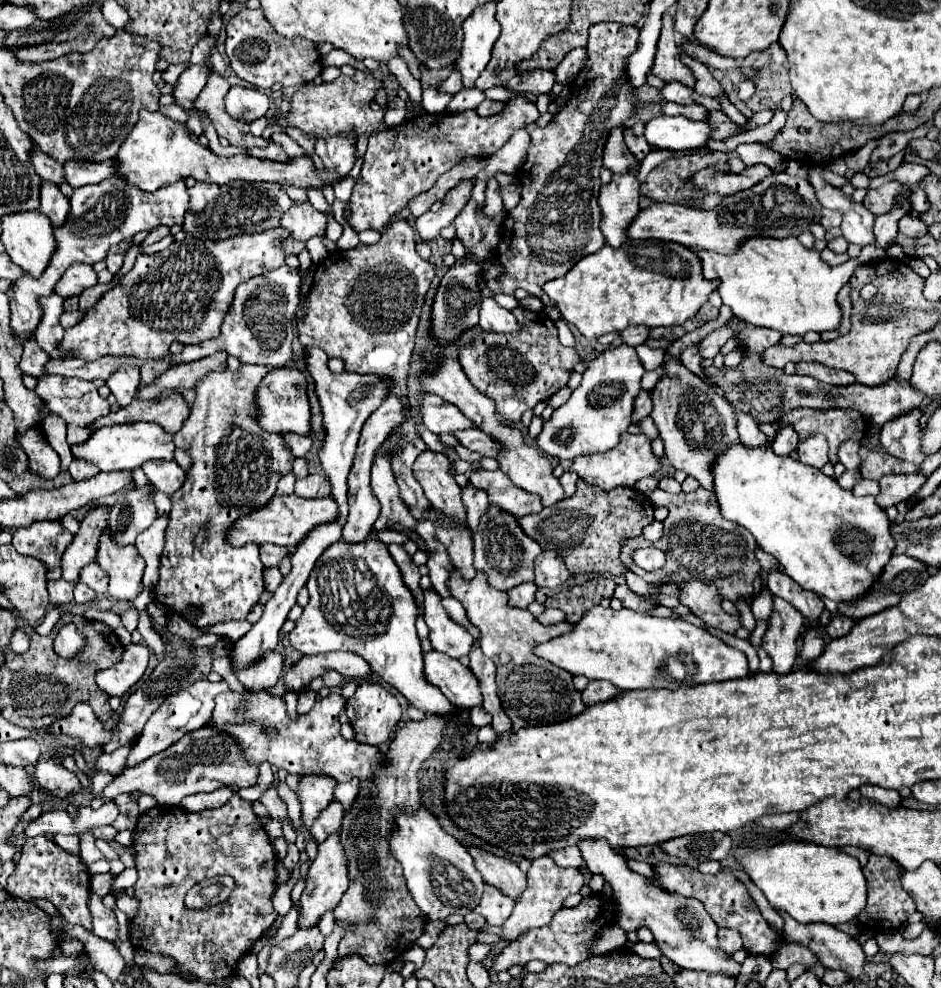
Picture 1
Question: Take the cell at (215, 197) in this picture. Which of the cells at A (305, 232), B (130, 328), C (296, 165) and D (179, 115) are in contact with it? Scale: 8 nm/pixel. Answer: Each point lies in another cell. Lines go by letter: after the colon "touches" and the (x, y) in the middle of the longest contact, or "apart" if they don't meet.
A: touches (284, 213)
B: touches (233, 236)
C: touches (242, 180)
D: apart

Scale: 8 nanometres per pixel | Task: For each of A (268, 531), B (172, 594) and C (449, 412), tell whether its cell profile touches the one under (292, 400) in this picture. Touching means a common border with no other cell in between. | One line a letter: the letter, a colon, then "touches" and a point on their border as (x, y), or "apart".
A: apart
B: touches (258, 411)
C: apart

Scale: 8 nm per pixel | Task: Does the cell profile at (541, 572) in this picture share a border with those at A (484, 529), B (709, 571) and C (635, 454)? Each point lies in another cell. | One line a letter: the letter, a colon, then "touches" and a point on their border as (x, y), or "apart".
A: touches (533, 566)
B: apart
C: apart

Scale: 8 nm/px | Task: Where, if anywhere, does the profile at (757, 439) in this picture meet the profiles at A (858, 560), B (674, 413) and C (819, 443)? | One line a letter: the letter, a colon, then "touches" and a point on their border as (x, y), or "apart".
A: touches (749, 447)
B: touches (736, 427)
C: apart

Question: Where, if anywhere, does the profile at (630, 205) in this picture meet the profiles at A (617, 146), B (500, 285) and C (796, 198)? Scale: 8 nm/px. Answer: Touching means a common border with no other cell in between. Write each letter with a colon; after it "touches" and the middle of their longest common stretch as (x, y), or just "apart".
A: touches (625, 173)
B: touches (600, 216)
C: touches (630, 224)

